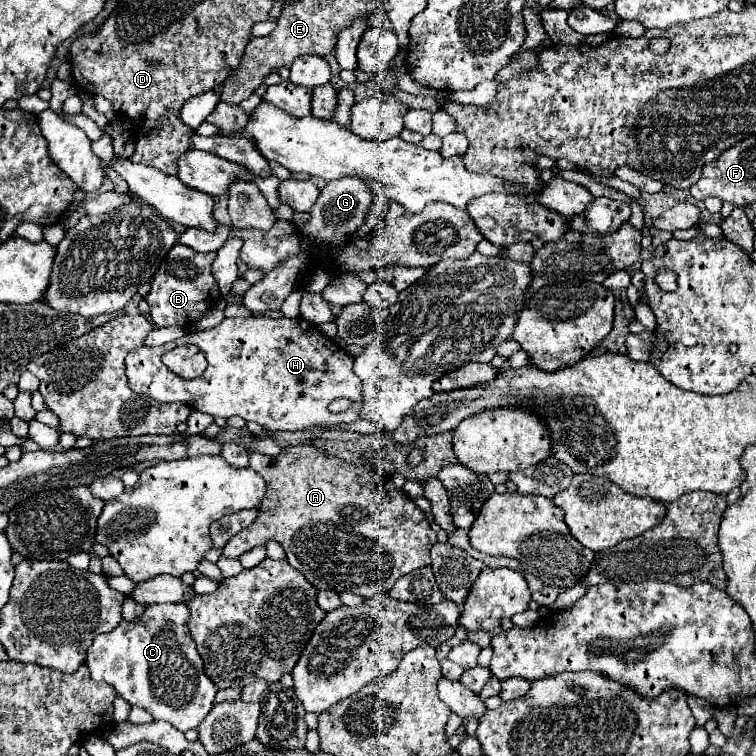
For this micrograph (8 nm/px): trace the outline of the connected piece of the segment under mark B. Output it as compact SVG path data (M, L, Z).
M175 244L167 252L167 256L161 260L159 270L151 280L151 290L145 296L145 302L151 308L151 320L157 328L187 326L197 318L201 318L213 306L213 302L217 300L217 284L211 276L213 258L215 258L215 252L201 254L183 244Z

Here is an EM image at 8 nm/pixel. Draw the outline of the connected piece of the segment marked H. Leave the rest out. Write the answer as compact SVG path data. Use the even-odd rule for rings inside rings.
M225 318L215 328L185 334L163 346L141 346L129 352L125 374L135 394L159 404L183 402L215 418L241 416L271 432L353 424L361 418L363 408L361 380L353 374L353 356L301 318ZM183 344L199 346L207 358L207 370L189 382L177 382L177 376L161 362L163 352ZM335 398L351 398L353 406L347 412L333 414L329 404Z

